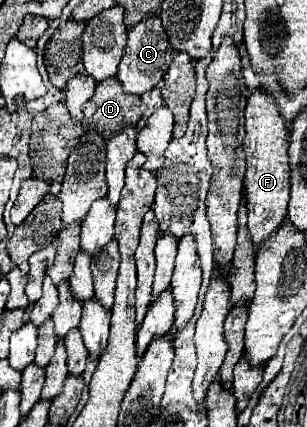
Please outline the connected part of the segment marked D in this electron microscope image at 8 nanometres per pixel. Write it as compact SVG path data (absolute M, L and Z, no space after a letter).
M106 78L98 82L94 96L84 104L84 118L108 140L124 126L138 124L144 110L146 104L140 96L126 94L118 78Z

